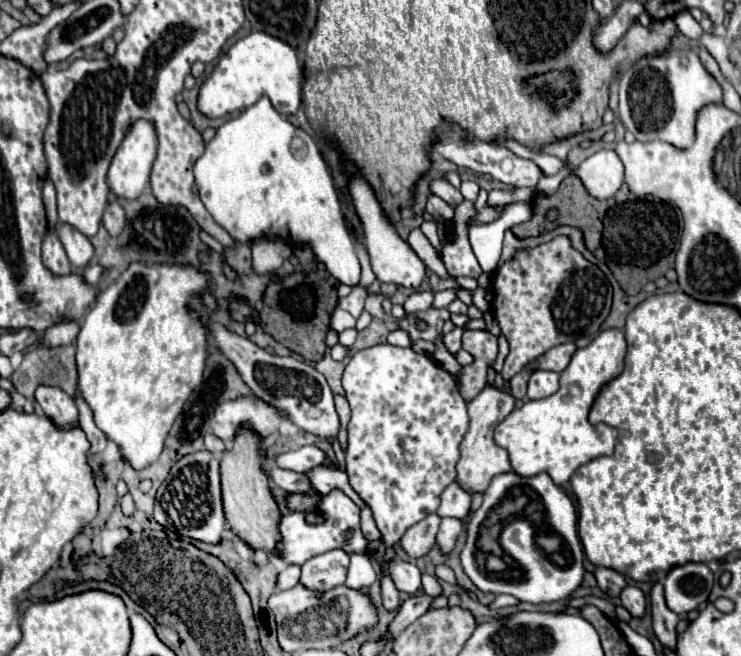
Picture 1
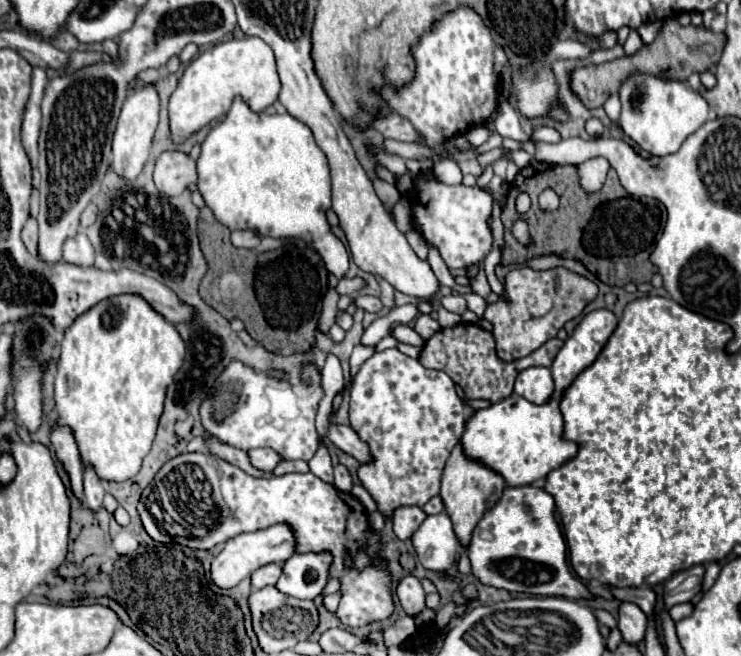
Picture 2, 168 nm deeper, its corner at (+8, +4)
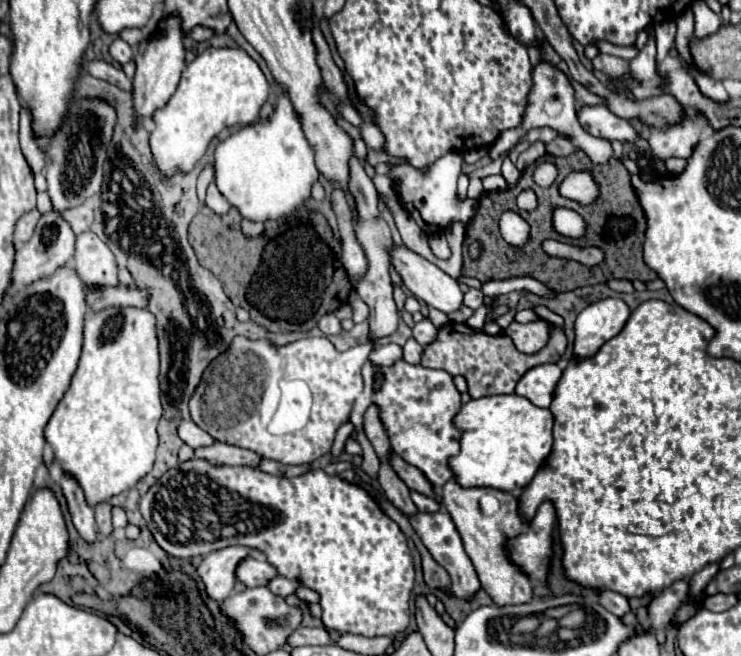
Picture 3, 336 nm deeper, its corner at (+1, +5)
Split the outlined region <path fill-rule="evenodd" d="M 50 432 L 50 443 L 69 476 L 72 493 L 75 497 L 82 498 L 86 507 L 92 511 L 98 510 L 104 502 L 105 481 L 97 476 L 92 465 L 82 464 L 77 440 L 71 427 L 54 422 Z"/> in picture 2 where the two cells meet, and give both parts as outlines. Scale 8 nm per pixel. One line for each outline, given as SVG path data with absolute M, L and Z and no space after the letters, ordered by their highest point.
M54 422L50 428L50 443L54 448L56 457L64 466L66 473L69 476L72 493L75 497L84 498L84 482L83 470L84 466L81 460L81 454L78 448L77 440L71 427L67 425L59 425L59 422Z
M84 464L83 482L84 482L84 502L86 507L92 511L98 510L103 506L105 490L105 481L97 476L95 468L92 465Z

